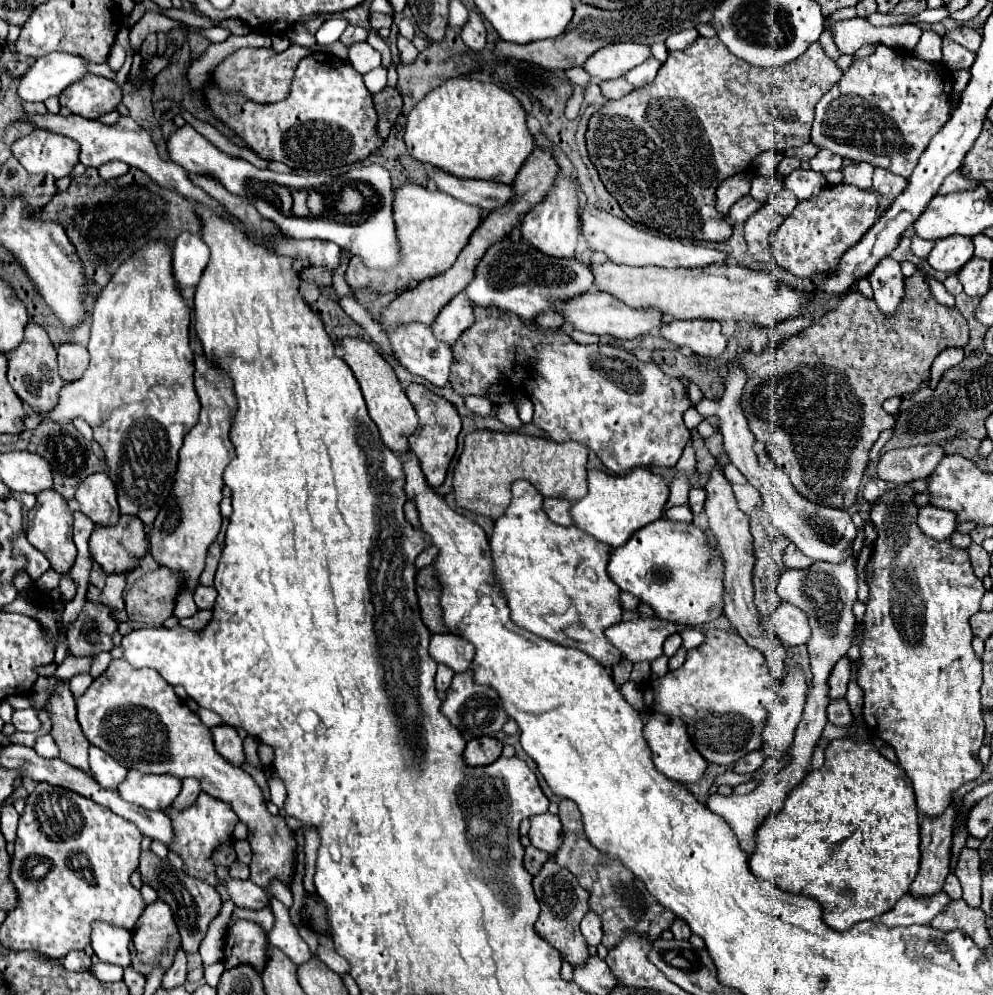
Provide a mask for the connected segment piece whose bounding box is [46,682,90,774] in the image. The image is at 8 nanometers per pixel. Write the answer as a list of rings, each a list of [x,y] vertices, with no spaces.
[[[68,682],[56,688],[46,708],[54,724],[50,730],[50,736],[60,748],[60,758],[70,766],[78,770],[82,768],[82,772],[90,774],[90,766],[88,766],[90,742],[82,734],[82,728],[76,720],[76,700],[68,688]]]

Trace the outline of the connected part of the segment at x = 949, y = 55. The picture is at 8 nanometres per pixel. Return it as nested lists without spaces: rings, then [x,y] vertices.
[[[944,38],[944,46],[942,46],[942,60],[954,70],[970,70],[970,66],[974,64],[974,54],[966,48],[962,48],[960,44],[952,42],[950,38]]]

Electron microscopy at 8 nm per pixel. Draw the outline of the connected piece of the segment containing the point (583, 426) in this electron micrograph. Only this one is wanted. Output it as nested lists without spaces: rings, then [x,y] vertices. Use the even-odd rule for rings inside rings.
[[[476,306],[474,312],[476,322],[454,342],[454,354],[458,362],[452,368],[450,384],[460,396],[484,394],[488,386],[498,382],[508,384],[510,375],[513,389],[523,390],[524,386],[528,398],[534,404],[534,424],[542,432],[546,432],[548,438],[552,438],[554,442],[576,440],[588,446],[596,452],[596,456],[610,472],[622,474],[628,468],[636,466],[664,466],[678,462],[684,446],[690,440],[690,432],[682,422],[682,414],[692,406],[682,380],[666,376],[658,364],[640,362],[632,352],[614,348],[610,344],[584,346],[572,342],[572,338],[566,336],[562,330],[542,332],[536,324],[524,326],[514,314],[482,310]],[[528,358],[536,360],[530,372],[526,365]]]

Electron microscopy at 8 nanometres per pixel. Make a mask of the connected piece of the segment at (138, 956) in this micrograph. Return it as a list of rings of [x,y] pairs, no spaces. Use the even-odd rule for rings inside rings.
[[[162,900],[148,904],[136,928],[132,930],[132,968],[144,976],[148,976],[154,966],[170,968],[178,946],[180,946],[180,934],[176,930],[176,922],[174,922],[170,906],[166,906],[166,902]]]

